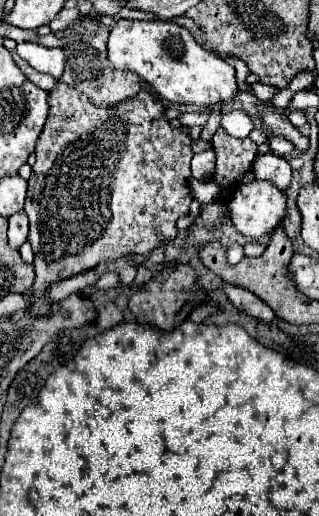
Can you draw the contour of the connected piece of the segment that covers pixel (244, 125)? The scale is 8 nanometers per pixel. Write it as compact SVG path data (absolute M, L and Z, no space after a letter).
M233 108L225 114L221 120L221 126L227 130L228 134L235 138L247 138L253 130L253 122L251 116L241 110L241 108Z

